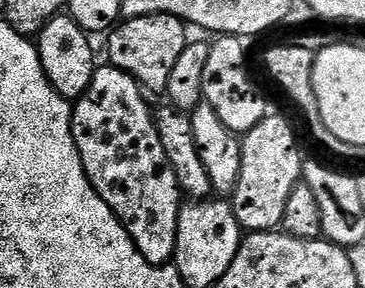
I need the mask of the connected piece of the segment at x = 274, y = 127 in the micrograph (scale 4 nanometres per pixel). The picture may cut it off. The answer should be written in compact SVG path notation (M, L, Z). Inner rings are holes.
M267 115L241 138L240 183L234 188L232 204L243 230L252 233L269 233L281 226L288 197L302 181L304 154L298 150L294 125L286 117L274 116Z

